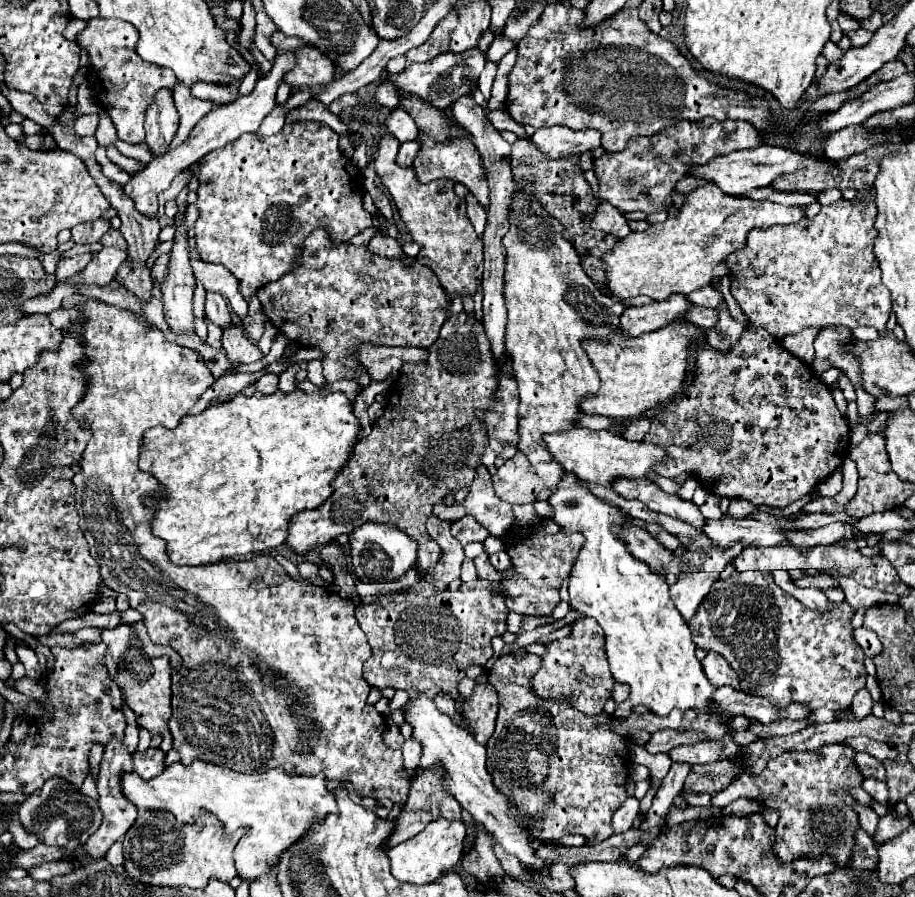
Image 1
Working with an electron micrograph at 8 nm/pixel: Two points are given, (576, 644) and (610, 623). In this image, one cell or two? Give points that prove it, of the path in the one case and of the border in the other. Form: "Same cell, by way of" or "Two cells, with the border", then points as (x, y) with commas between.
Two cells, with the border (582, 616), (593, 618), (600, 625), (600, 628), (603, 630), (605, 653), (614, 680)

